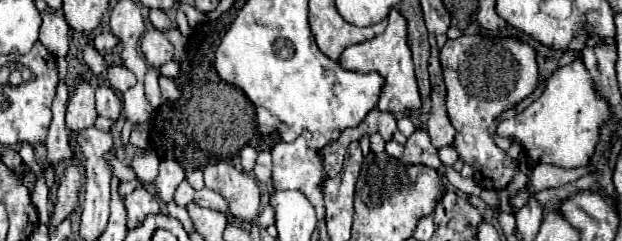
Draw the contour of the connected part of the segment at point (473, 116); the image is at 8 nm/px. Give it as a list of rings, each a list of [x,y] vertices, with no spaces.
[[[462,35],[448,39],[440,51],[446,81],[446,107],[456,129],[454,147],[464,163],[474,169],[474,181],[482,189],[504,189],[518,171],[516,161],[490,137],[490,127],[506,109],[526,99],[538,83],[536,51],[518,37]]]

